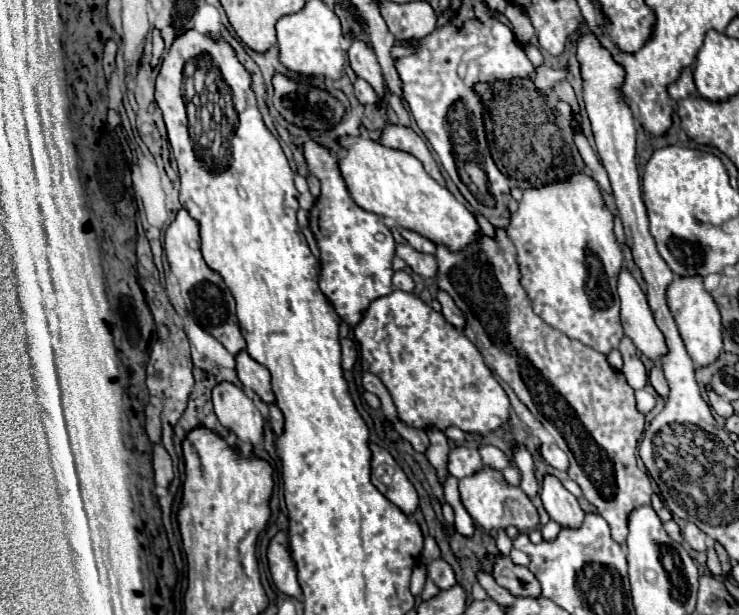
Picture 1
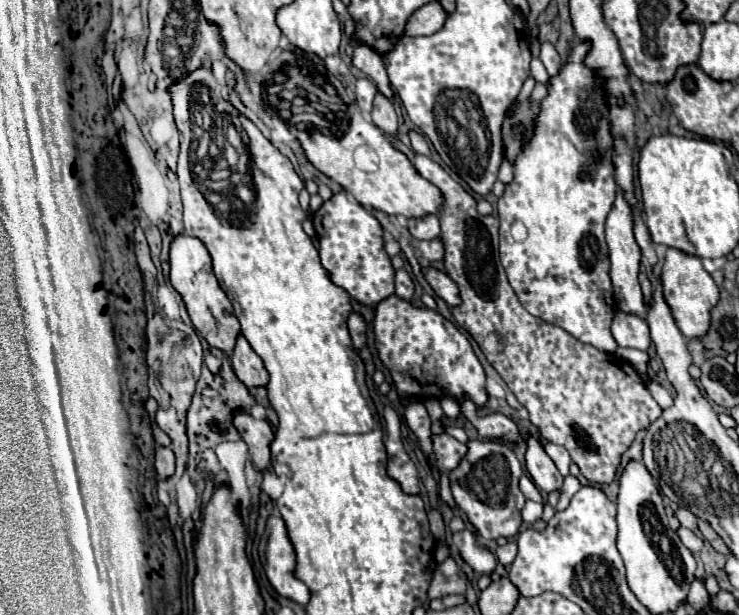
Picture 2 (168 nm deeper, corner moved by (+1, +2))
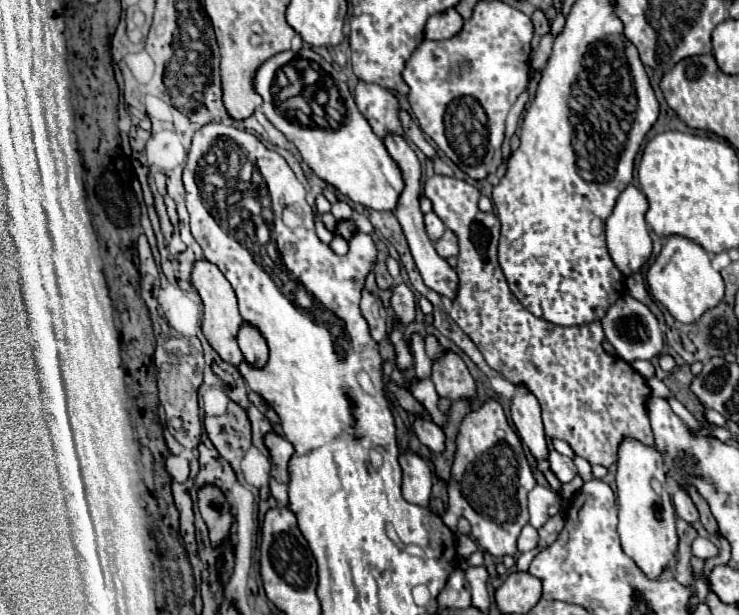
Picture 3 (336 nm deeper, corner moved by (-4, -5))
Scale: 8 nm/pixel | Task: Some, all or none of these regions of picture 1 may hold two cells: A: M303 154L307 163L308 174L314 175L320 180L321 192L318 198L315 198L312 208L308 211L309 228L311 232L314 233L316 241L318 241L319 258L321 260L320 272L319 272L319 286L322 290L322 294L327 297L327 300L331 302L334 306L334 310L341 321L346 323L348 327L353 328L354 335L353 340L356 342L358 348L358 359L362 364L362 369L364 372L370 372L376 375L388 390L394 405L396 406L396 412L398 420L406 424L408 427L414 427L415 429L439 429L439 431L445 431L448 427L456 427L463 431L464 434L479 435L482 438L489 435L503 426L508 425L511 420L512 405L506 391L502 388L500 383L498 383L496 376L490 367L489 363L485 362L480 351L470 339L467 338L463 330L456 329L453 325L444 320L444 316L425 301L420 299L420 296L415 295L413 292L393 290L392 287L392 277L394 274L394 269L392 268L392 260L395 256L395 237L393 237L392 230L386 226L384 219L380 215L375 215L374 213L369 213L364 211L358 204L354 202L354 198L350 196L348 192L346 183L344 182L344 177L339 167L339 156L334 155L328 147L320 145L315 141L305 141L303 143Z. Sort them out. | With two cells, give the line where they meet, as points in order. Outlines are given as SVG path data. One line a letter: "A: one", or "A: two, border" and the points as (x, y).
A: two, border (392, 290), (375, 298), (361, 313), (361, 318), (353, 328)

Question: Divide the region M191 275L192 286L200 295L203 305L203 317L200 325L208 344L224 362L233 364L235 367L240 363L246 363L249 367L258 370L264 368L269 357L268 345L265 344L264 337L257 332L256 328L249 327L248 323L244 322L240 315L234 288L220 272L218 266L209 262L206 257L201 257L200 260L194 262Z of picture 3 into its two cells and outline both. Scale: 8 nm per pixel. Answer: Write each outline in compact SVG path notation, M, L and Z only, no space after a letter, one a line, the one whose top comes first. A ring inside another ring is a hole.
M201 257L200 260L194 262L191 275L192 286L200 295L203 305L203 317L200 325L204 337L224 362L233 364L235 367L239 366L240 363L244 363L244 357L240 351L237 335L245 322L240 315L234 288L220 272L218 266L209 262L206 257Z
M248 323L242 324L237 341L244 363L258 370L266 366L269 357L268 345L265 344L264 337L257 332L256 328L249 327Z

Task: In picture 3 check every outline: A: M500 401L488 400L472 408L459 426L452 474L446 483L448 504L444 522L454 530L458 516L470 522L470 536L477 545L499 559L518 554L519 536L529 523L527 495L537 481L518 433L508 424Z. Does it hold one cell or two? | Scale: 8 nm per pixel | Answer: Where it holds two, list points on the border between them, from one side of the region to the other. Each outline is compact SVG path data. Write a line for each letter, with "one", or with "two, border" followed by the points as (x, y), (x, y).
A: one

